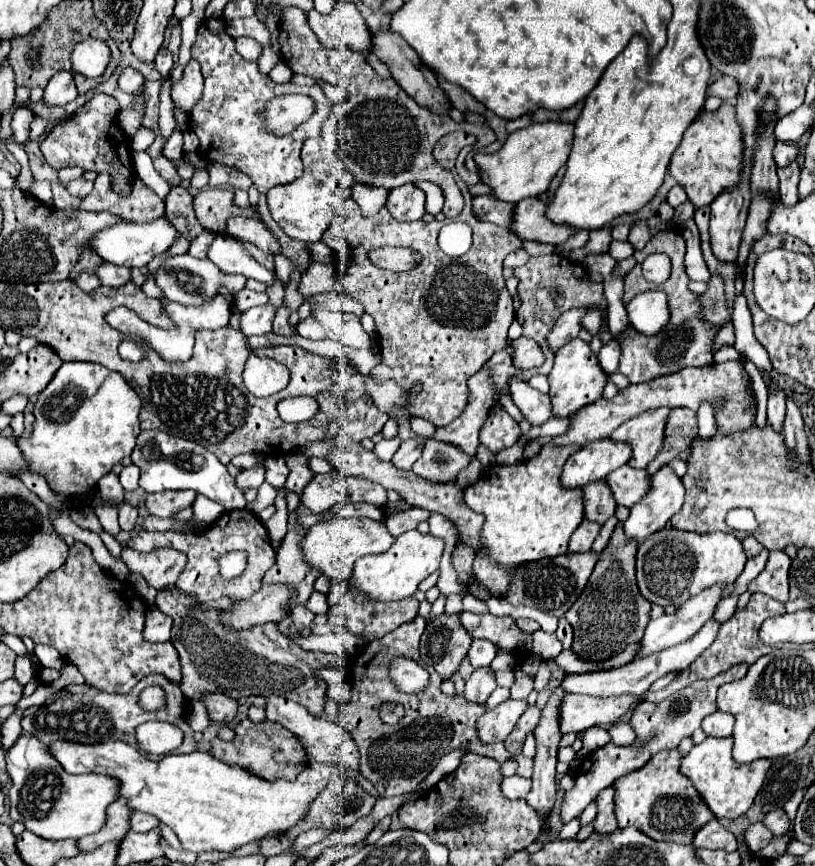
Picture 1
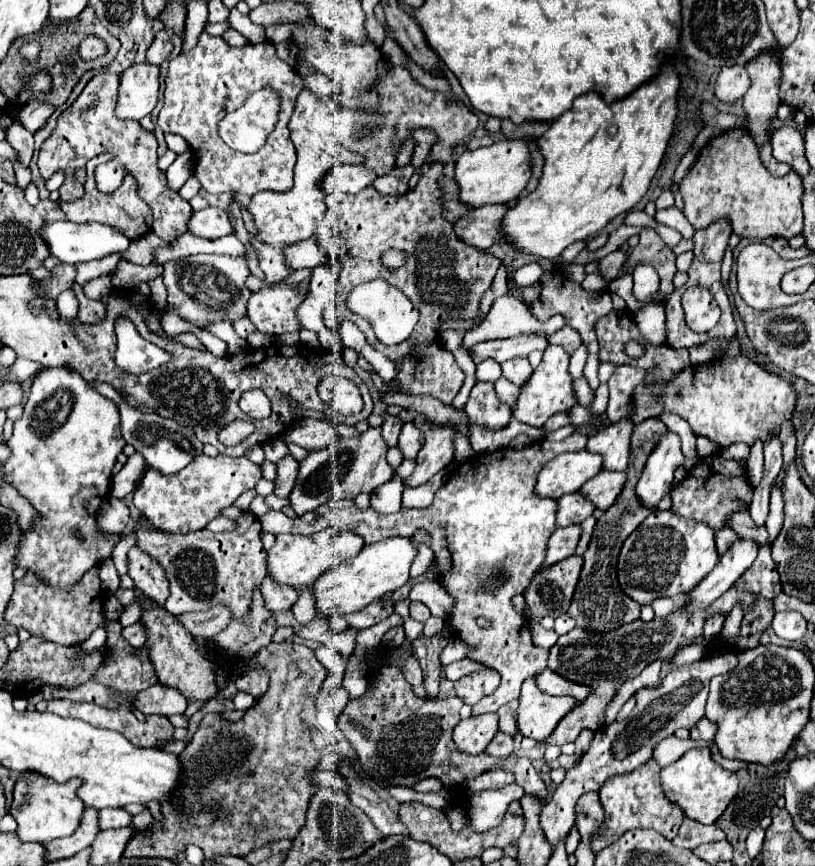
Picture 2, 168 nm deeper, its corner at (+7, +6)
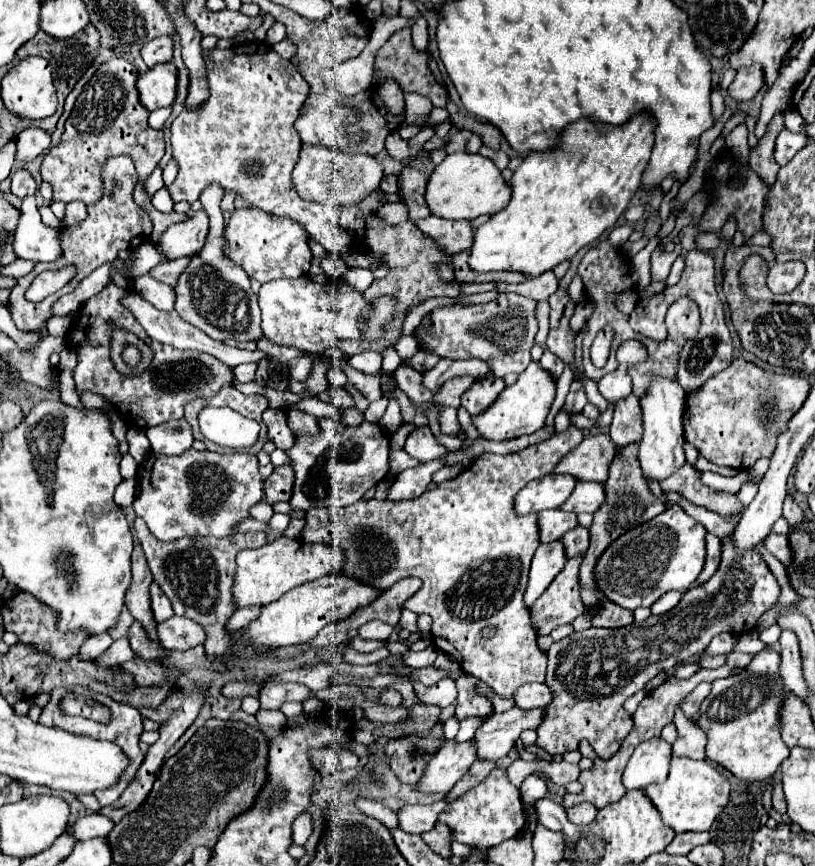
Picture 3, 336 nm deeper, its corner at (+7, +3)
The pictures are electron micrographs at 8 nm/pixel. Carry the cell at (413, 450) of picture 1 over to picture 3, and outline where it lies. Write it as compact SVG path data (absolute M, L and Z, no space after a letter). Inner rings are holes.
M428 425L416 427L416 429L408 435L404 449L406 449L414 459L418 459L418 461L422 461L422 463L424 463L424 461L432 461L432 459L444 459L446 453L448 453L446 447L442 447L442 445L436 441L436 437L434 437L434 433L430 431Z

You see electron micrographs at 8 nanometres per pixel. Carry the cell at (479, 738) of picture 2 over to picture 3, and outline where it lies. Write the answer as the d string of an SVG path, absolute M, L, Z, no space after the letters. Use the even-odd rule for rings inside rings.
M446 741L426 765L416 787L420 793L448 793L454 783L466 775L474 761L476 747L472 745L472 741Z

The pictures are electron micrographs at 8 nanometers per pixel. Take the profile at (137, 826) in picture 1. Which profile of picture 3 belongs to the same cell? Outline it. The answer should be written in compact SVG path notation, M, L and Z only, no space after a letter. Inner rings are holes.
M92 813L86 817L80 817L78 821L70 823L66 833L74 839L74 841L86 841L86 839L94 839L94 837L106 837L112 831L114 823L100 815L100 813Z

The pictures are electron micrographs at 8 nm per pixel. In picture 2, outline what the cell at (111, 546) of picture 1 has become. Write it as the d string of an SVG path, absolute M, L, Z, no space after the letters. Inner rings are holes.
M111 558L99 566L99 577L103 592L114 594L119 589L120 577Z

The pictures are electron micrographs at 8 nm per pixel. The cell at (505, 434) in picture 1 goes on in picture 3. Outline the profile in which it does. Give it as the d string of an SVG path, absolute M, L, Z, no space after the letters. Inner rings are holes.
M486 377L482 381L476 381L464 395L462 395L462 407L470 413L482 413L488 405L492 405L496 401L496 397L502 393L504 389L504 379L496 379L496 377Z

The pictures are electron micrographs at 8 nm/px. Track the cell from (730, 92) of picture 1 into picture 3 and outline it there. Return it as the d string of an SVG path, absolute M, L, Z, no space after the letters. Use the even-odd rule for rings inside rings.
M750 65L748 69L738 71L736 79L728 87L728 93L736 101L750 101L762 87L764 87L764 69L760 69L760 65Z

